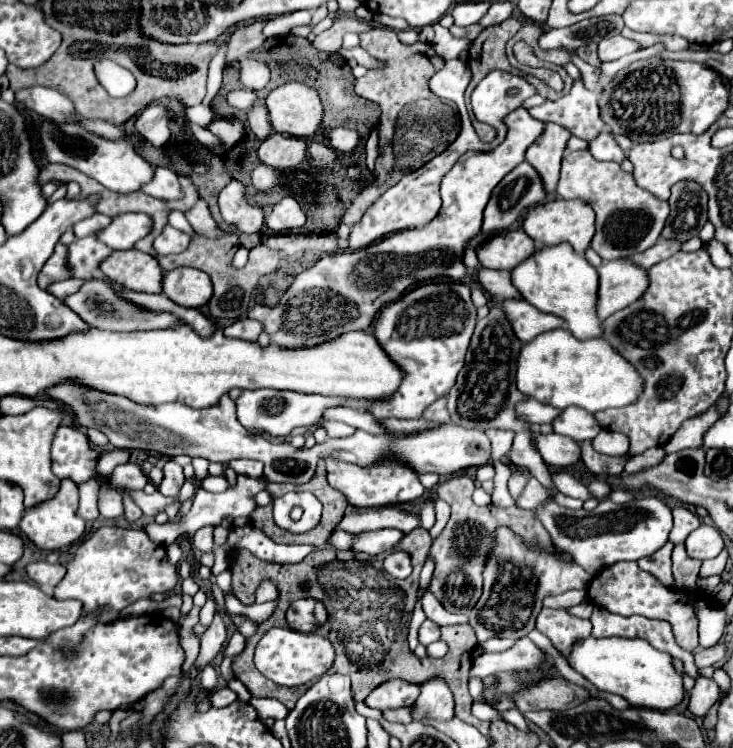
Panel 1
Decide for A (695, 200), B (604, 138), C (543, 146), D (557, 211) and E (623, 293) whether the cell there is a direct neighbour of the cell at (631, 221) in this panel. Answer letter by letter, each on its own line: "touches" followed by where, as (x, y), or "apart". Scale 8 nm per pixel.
A: touches (666, 218)
B: touches (602, 160)
C: touches (559, 172)
D: touches (590, 207)
E: touches (616, 259)

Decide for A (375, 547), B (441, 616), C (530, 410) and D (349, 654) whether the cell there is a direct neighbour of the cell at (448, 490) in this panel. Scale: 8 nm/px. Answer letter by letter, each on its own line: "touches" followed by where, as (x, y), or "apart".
A: apart
B: touches (444, 606)
C: apart
D: touches (430, 546)

